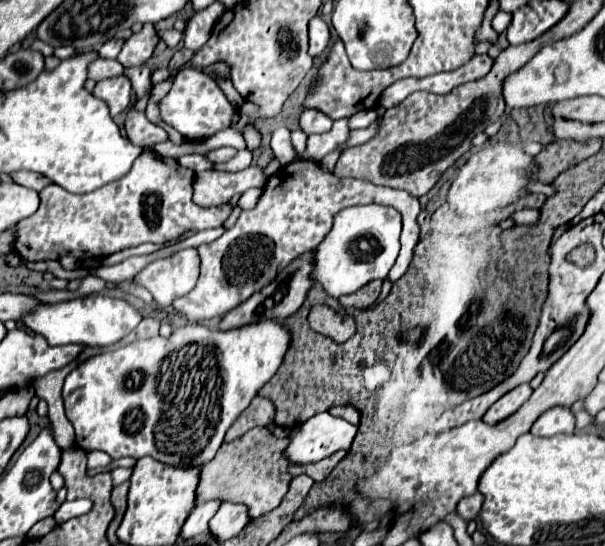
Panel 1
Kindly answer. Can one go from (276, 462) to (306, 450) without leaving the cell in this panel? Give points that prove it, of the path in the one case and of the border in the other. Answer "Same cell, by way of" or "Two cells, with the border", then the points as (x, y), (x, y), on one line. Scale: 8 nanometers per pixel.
Two cells, with the border (287, 438), (288, 446), (285, 448), (284, 455), (296, 465), (308, 466), (320, 462), (323, 458), (331, 456), (335, 452), (347, 451)

